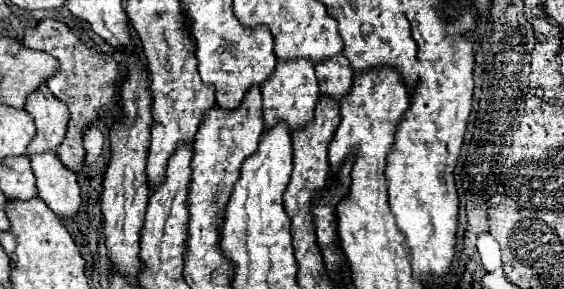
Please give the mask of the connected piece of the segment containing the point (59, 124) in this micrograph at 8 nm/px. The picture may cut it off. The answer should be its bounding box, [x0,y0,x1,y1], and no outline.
[24,90,70,154]

